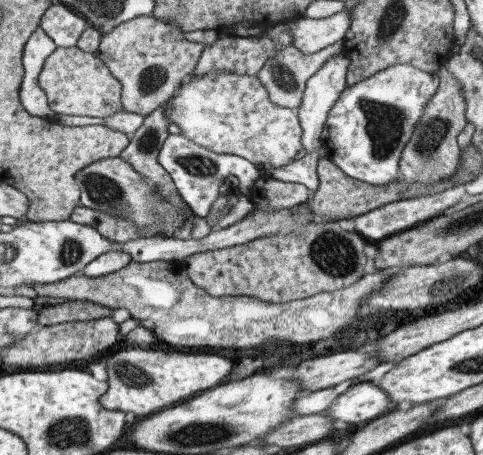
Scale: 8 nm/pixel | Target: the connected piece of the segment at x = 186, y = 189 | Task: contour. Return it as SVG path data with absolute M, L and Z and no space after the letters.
M181 133L168 134L162 142L158 150L157 162L161 168L171 177L172 183L175 185L177 194L182 198L182 202L192 211L195 217L204 217L209 212L211 204L219 193L219 186L225 182L227 176L235 176L239 181L237 188L242 193L247 193L255 184L255 180L259 176L263 176L262 171L248 160L238 157L234 154L217 154L211 150L207 150Z

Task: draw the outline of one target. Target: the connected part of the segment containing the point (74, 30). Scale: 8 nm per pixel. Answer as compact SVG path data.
M54 1L41 15L38 26L55 43L56 48L71 48L76 47L77 39L89 26L89 22Z

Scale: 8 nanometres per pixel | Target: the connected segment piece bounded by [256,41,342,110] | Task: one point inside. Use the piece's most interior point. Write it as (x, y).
(284, 77)

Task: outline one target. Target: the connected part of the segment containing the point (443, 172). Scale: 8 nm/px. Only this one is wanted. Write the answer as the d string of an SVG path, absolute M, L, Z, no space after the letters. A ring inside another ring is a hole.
M442 62L437 75L439 83L437 90L426 102L423 114L415 123L409 142L404 144L398 162L399 178L406 183L420 182L422 185L432 185L445 177L451 176L457 169L460 148L457 135L466 125L465 101L462 97L458 80L448 73Z

